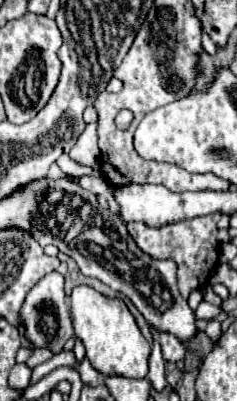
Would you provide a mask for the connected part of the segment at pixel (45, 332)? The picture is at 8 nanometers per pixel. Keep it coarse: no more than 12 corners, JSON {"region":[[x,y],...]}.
{"region":[[50,272],[22,304],[32,348],[64,350],[74,336],[62,274]]}

